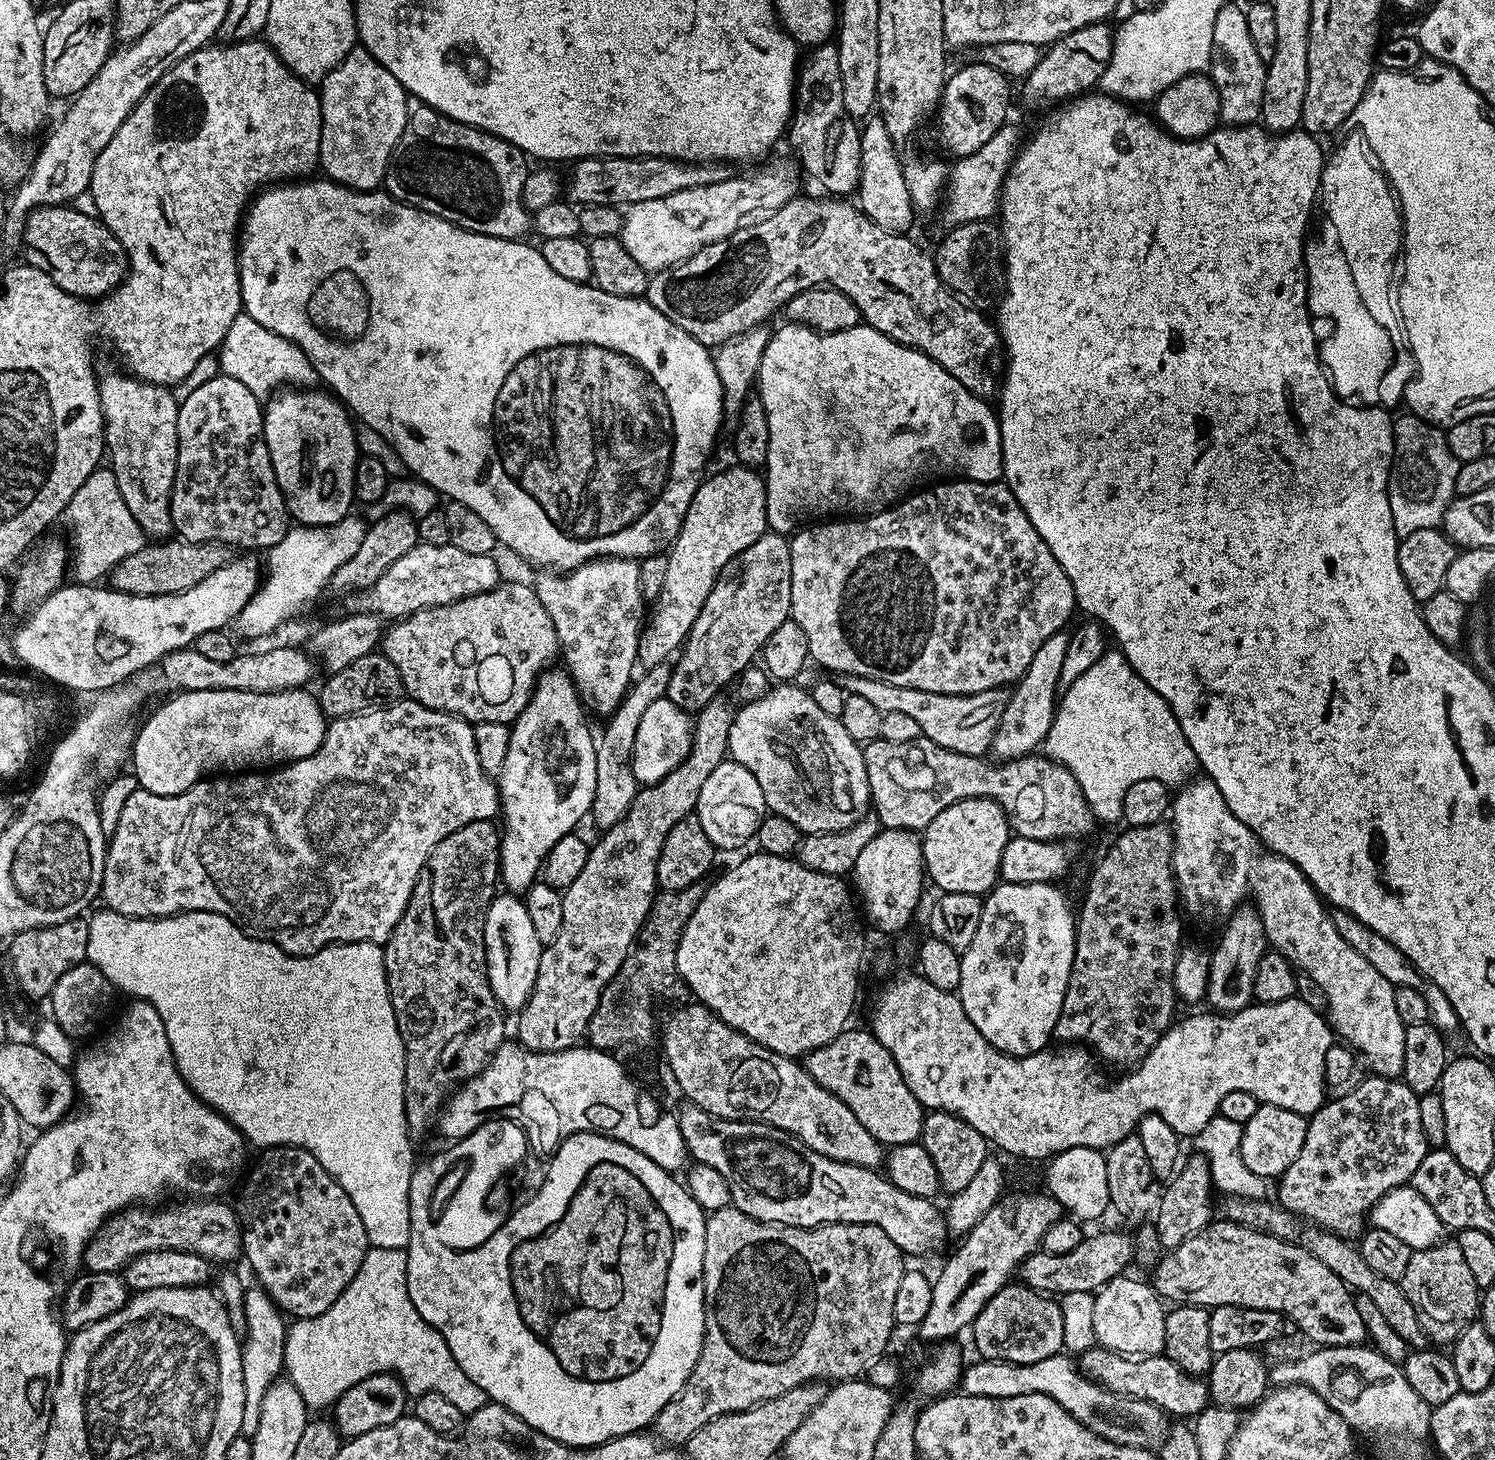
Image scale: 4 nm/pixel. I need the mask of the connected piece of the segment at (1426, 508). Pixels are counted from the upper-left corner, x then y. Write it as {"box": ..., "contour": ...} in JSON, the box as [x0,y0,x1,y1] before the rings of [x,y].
{"box":[1388,412,1462,538],"contour":[[[1411,412],[1393,419],[1392,441],[1395,450],[1388,475],[1388,497],[1397,537],[1402,538],[1415,530],[1439,527],[1445,508],[1455,495],[1454,483],[1462,462],[1453,458],[1447,435],[1441,429]]]}

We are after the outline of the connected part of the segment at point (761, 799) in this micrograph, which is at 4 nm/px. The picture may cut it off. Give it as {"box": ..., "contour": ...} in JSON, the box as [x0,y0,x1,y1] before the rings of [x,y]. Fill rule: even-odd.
{"box":[694,758,768,852],"contour":[[[726,758],[714,768],[709,778],[706,778],[705,785],[698,794],[694,814],[702,823],[702,830],[710,839],[712,846],[719,851],[730,852],[753,841],[768,811],[762,786],[754,774],[735,760]]]}

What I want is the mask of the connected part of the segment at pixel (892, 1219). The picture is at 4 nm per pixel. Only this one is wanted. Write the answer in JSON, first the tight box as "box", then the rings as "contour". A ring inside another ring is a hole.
{"box":[678,1106,950,1257],"contour":[[[688,1106],[685,1109],[684,1113],[679,1113],[678,1119],[682,1130],[682,1138],[688,1147],[689,1157],[697,1164],[714,1166],[714,1170],[718,1170],[718,1174],[722,1174],[722,1178],[726,1178],[726,1182],[730,1186],[732,1204],[750,1218],[761,1220],[767,1224],[785,1224],[795,1228],[816,1228],[819,1224],[869,1224],[870,1226],[878,1226],[878,1230],[883,1230],[885,1234],[890,1234],[894,1246],[898,1246],[900,1251],[909,1257],[924,1256],[927,1252],[936,1252],[947,1242],[948,1236],[950,1237],[950,1229],[945,1213],[941,1209],[939,1212],[932,1200],[918,1198],[914,1194],[906,1194],[906,1190],[898,1190],[898,1186],[891,1184],[887,1175],[881,1174],[877,1169],[863,1168],[862,1166],[854,1166],[853,1164],[826,1158],[822,1154],[818,1154],[818,1150],[810,1150],[810,1146],[803,1144],[798,1137],[791,1136],[786,1130],[778,1130],[774,1126],[763,1124],[761,1120],[727,1120],[726,1118],[711,1116],[706,1110],[695,1106]]]}

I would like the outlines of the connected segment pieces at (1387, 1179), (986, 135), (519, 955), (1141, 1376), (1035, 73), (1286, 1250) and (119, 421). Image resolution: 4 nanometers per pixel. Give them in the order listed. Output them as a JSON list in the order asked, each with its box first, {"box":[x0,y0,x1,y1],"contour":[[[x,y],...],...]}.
[{"box":[1278,1074,1430,1242],"contour":[[[1375,1074],[1365,1075],[1354,1086],[1354,1090],[1350,1090],[1350,1094],[1329,1099],[1308,1120],[1306,1142],[1302,1142],[1302,1151],[1299,1152],[1298,1158],[1294,1158],[1294,1162],[1290,1162],[1290,1166],[1278,1178],[1278,1184],[1280,1184],[1279,1205],[1296,1216],[1303,1218],[1309,1225],[1324,1228],[1326,1231],[1332,1232],[1346,1241],[1352,1242],[1363,1236],[1366,1231],[1365,1217],[1371,1213],[1372,1208],[1382,1197],[1390,1194],[1390,1190],[1405,1187],[1411,1181],[1414,1170],[1418,1170],[1418,1165],[1422,1163],[1422,1158],[1426,1158],[1426,1154],[1430,1151],[1426,1134],[1422,1134],[1422,1113],[1418,1110],[1419,1105],[1420,1097],[1416,1095],[1414,1090],[1410,1090],[1410,1086],[1404,1084],[1403,1079],[1391,1076],[1377,1076]]]},{"box":[938,62,1014,158],"contour":[[[979,62],[968,64],[965,68],[960,68],[956,73],[949,75],[944,82],[944,92],[940,95],[938,105],[938,117],[940,116],[940,140],[944,143],[944,148],[948,152],[953,152],[953,157],[959,158],[974,154],[978,146],[985,142],[990,142],[994,134],[1009,119],[1008,103],[1014,100],[1014,92],[1008,89],[1009,77],[1003,76],[994,66],[986,66]]]},{"box":[484,894,542,1010],"contour":[[[497,894],[484,915],[484,949],[488,963],[488,981],[496,1001],[505,1010],[519,1010],[530,998],[538,978],[538,962],[542,946],[530,922],[528,905],[519,895]]]},{"box":[1078,1346,1209,1418],"contour":[[[1099,1346],[1079,1353],[1078,1367],[1089,1380],[1100,1384],[1119,1396],[1132,1396],[1135,1400],[1145,1400],[1164,1409],[1172,1418],[1195,1418],[1203,1408],[1209,1407],[1207,1383],[1199,1376],[1191,1376],[1182,1371],[1170,1358],[1163,1354],[1130,1357],[1114,1350]]]},{"box":[1018,22,1115,108],"contour":[[[1101,22],[1082,26],[1047,45],[1038,66],[1034,66],[1034,70],[1030,70],[1030,74],[1023,77],[1021,84],[1024,85],[1021,86],[1020,92],[1018,88],[1019,99],[1021,96],[1028,108],[1034,107],[1035,104],[1058,106],[1091,93],[1099,85],[1102,74],[1114,54],[1115,41],[1113,25]]]},{"box":[1150,1218,1368,1348],"contour":[[[1225,1218],[1213,1219],[1212,1223],[1194,1234],[1194,1238],[1186,1238],[1182,1246],[1161,1255],[1156,1267],[1151,1269],[1150,1276],[1150,1283],[1157,1295],[1168,1302],[1173,1300],[1171,1303],[1176,1306],[1193,1304],[1209,1310],[1218,1306],[1242,1306],[1254,1310],[1274,1310],[1295,1327],[1297,1324],[1301,1334],[1313,1340],[1313,1345],[1326,1348],[1363,1345],[1368,1340],[1362,1314],[1358,1314],[1356,1296],[1334,1271],[1290,1241],[1248,1229]]]},{"box":[99,374,178,538],"contour":[[[131,374],[124,376],[99,377],[100,401],[104,411],[104,442],[107,459],[112,459],[110,471],[118,482],[118,490],[122,494],[122,502],[134,514],[134,522],[142,526],[145,537],[168,538],[173,535],[170,500],[172,487],[176,481],[176,463],[178,462],[178,400],[172,397],[163,384],[151,384],[138,380]]]}]

